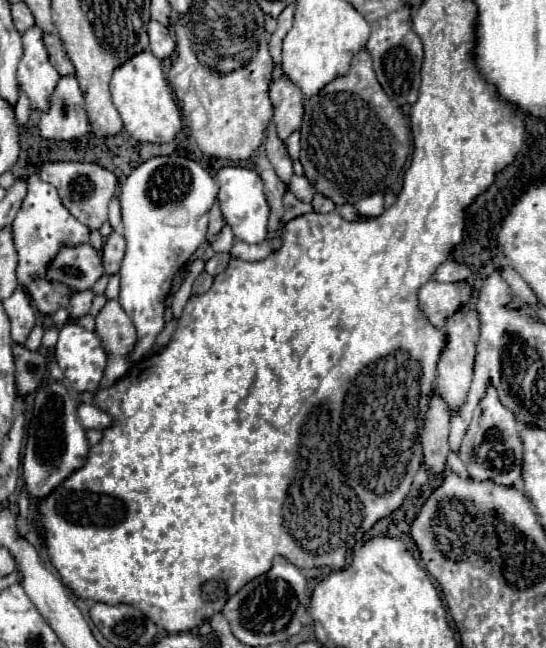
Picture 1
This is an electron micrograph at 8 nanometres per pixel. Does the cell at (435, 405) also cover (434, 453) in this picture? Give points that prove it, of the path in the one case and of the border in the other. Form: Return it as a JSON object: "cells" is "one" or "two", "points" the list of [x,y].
{"cells":"one","points":[[436,429]]}

